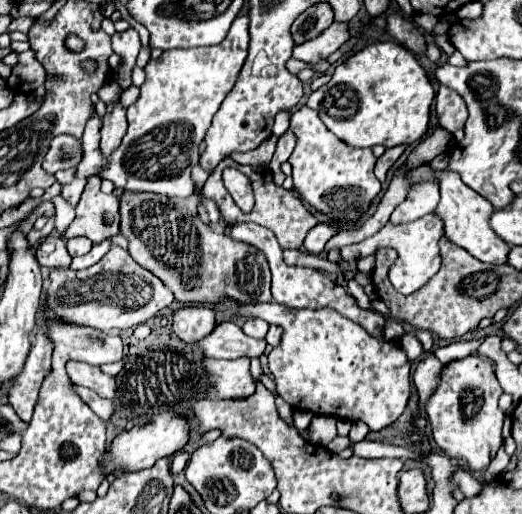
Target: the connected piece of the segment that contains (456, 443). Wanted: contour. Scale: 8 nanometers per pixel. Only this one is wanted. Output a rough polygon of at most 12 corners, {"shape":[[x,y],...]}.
{"shape":[[487,358],[449,362],[425,402],[437,446],[485,470],[503,388]]}

